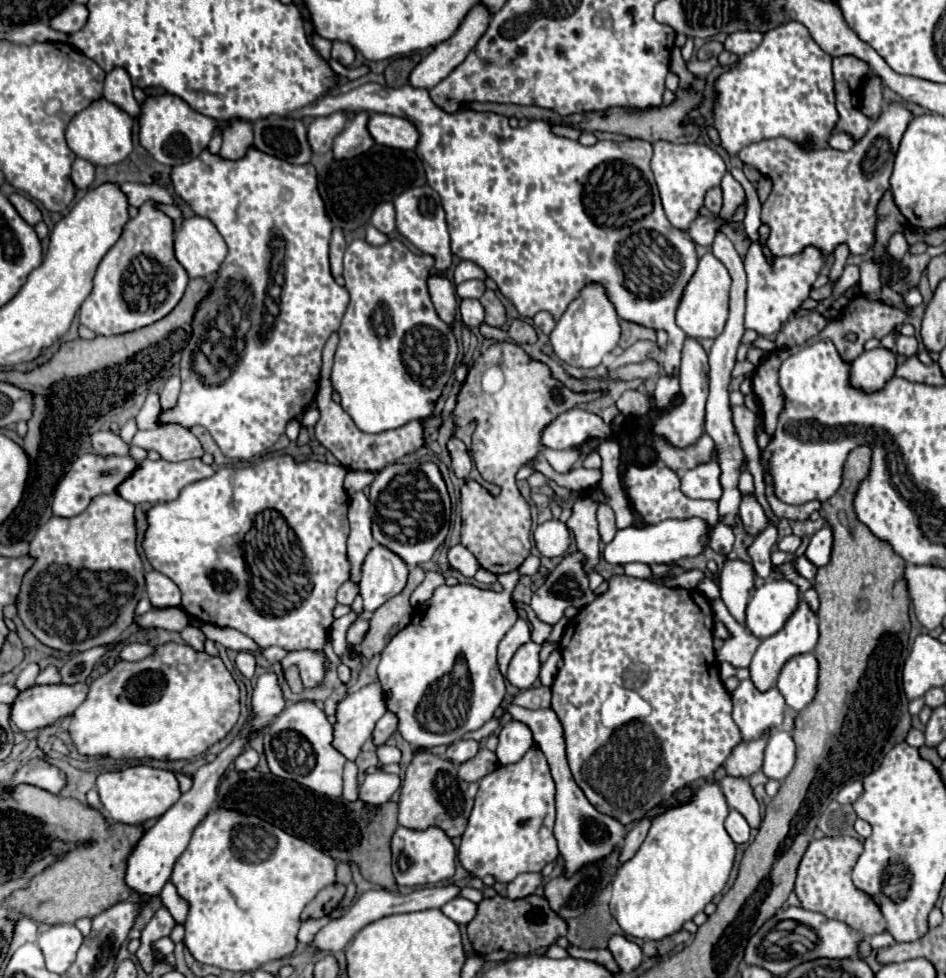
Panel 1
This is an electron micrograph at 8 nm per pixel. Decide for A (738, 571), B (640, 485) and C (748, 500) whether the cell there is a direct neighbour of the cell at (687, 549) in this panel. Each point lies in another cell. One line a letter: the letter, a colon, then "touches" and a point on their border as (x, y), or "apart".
A: apart
B: touches (683, 519)
C: apart

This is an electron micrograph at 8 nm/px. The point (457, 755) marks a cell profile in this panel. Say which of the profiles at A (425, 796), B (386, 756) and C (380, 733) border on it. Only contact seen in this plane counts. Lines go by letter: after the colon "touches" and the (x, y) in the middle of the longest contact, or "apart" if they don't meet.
A: touches (449, 761)
B: apart
C: apart

